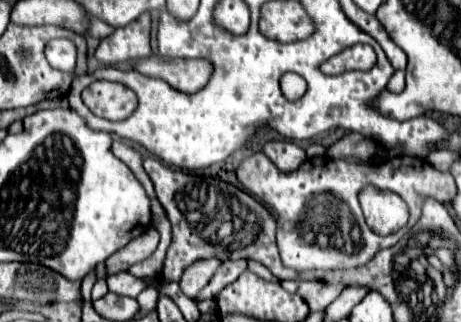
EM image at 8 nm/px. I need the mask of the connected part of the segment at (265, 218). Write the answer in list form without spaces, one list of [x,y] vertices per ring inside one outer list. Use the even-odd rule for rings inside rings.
[[[154,157],[144,159],[144,169],[150,175],[156,189],[156,197],[166,209],[166,215],[172,223],[172,243],[168,247],[166,261],[160,273],[164,281],[180,281],[186,267],[190,267],[194,261],[210,257],[216,257],[220,261],[254,259],[260,261],[264,267],[268,267],[278,279],[300,277],[298,271],[284,267],[284,263],[280,261],[276,245],[276,219],[252,195],[234,189],[232,191],[234,197],[228,197],[224,205],[224,199],[222,197],[218,199],[212,189],[212,177],[198,177],[182,171],[172,171]],[[250,227],[258,227],[256,233],[254,231],[250,233]]]

